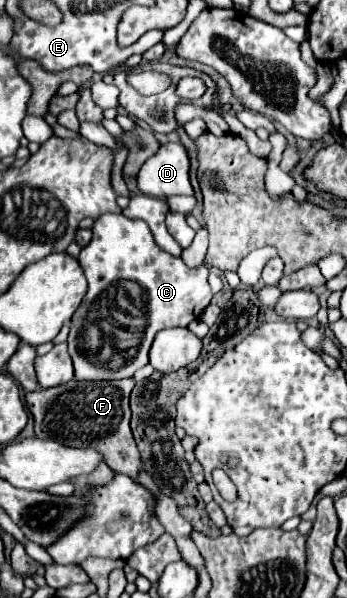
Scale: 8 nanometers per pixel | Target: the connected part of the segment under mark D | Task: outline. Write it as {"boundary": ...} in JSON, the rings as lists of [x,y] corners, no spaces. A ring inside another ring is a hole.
{"boundary":[[[163,144],[159,152],[145,160],[137,174],[137,186],[147,196],[167,198],[175,194],[193,194],[193,186],[189,182],[189,156],[185,146],[181,144]]]}

